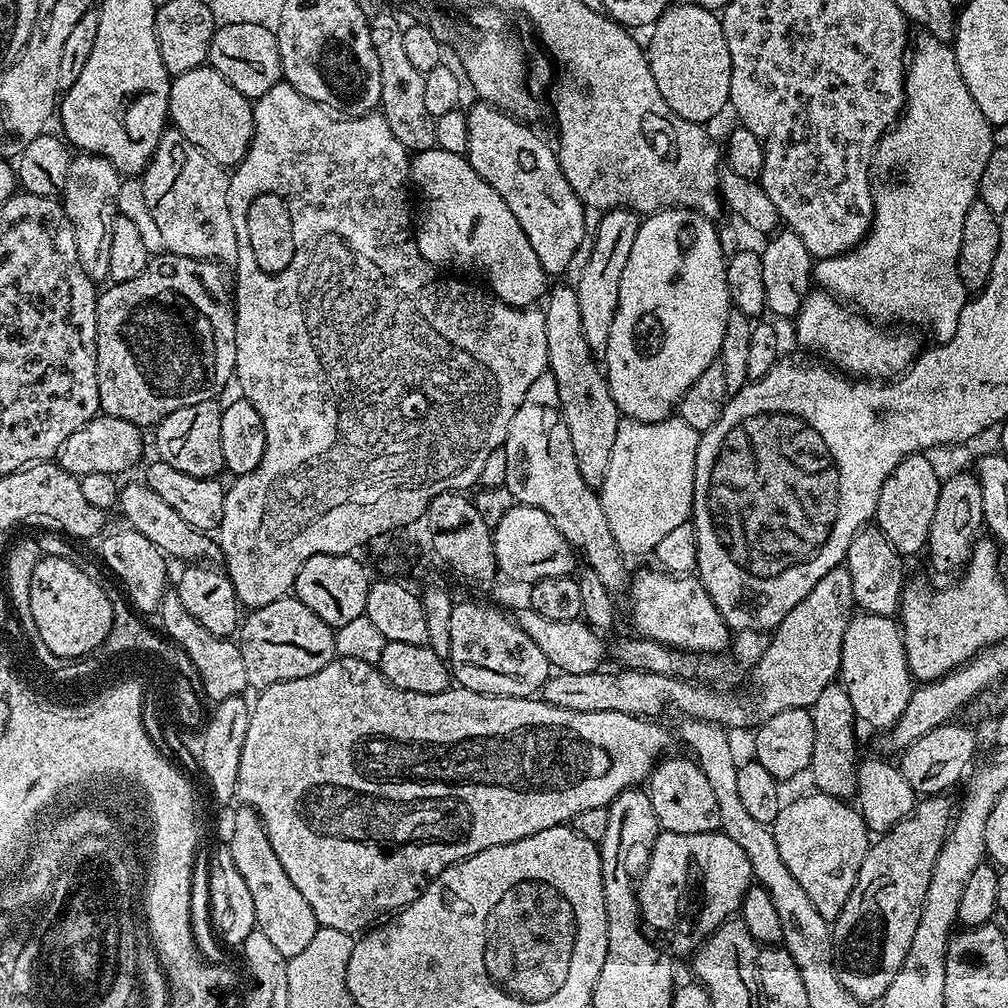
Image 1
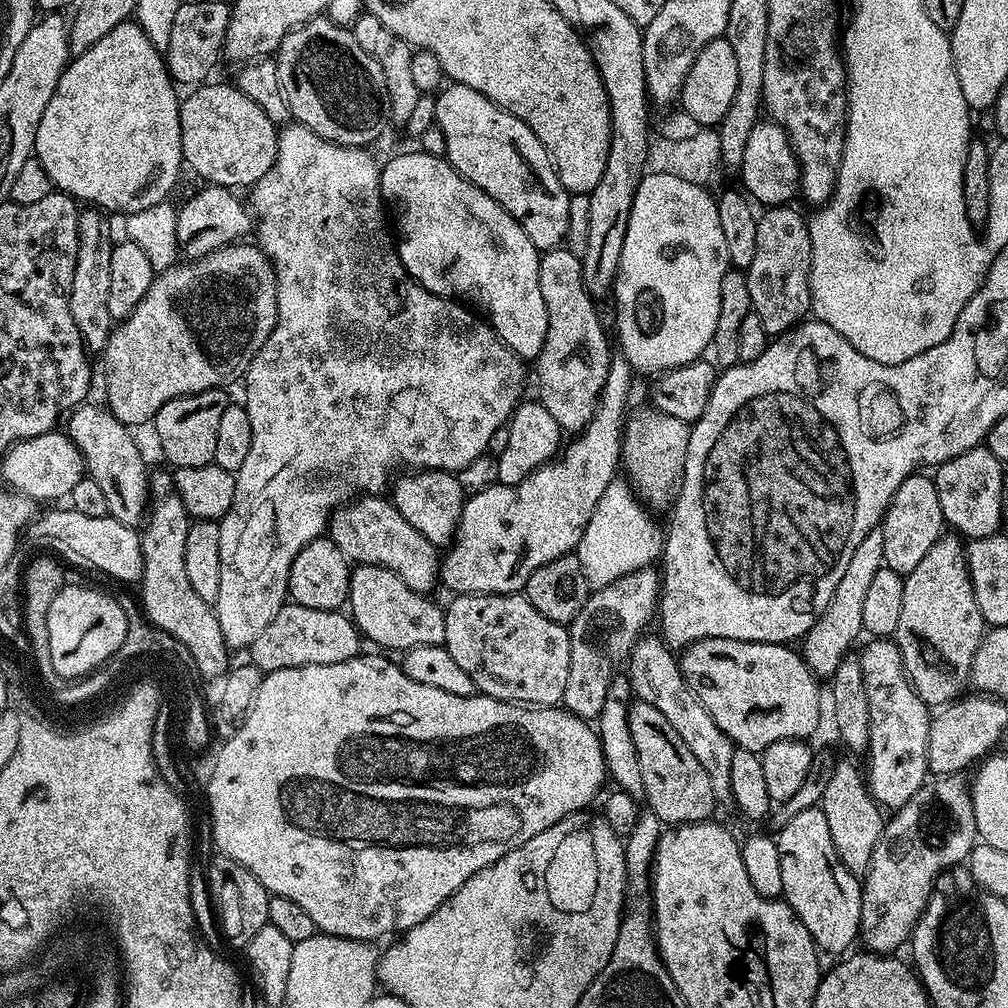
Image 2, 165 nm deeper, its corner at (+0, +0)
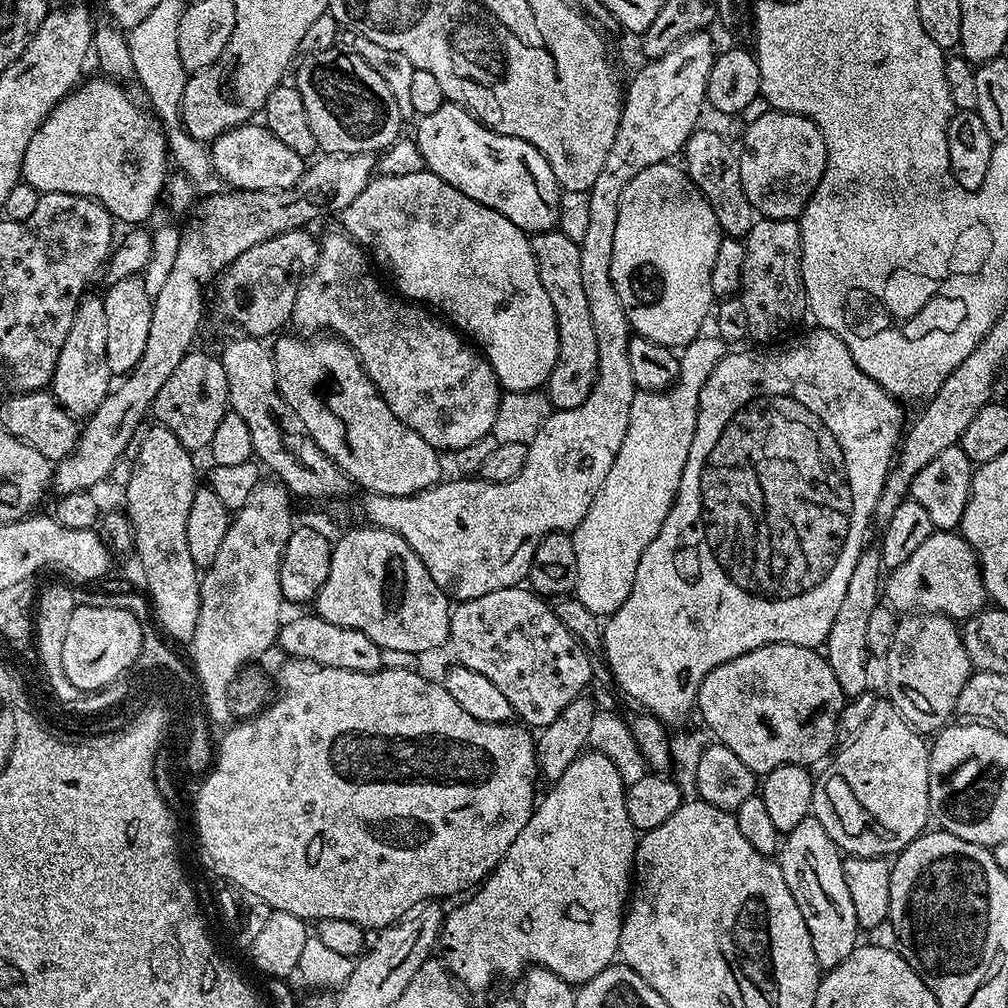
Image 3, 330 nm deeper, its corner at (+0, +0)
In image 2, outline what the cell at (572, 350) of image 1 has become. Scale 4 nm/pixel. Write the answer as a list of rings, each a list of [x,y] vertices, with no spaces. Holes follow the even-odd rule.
[[[567,246],[549,248],[540,252],[538,266],[538,286],[542,286],[542,302],[546,302],[548,325],[546,326],[546,342],[534,361],[536,380],[540,383],[538,399],[550,410],[554,422],[565,433],[579,434],[594,418],[596,407],[602,394],[602,386],[606,386],[606,374],[610,370],[613,349],[608,349],[608,336],[604,333],[604,324],[596,313],[597,301],[586,290],[584,285],[584,261],[576,256]]]

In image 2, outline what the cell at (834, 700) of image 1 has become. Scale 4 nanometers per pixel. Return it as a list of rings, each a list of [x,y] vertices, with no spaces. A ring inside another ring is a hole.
[[[837,759],[818,806],[826,814],[826,826],[830,826],[836,859],[842,862],[842,866],[846,866],[846,870],[857,874],[867,873],[874,848],[884,833],[886,816],[883,816],[885,813],[881,805],[877,804],[869,792],[861,769],[859,772],[850,761]]]

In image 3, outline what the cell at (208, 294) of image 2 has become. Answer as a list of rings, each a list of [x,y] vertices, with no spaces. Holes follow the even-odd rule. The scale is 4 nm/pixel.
[[[297,230],[278,234],[258,246],[250,246],[246,254],[238,254],[235,262],[220,273],[214,284],[216,304],[221,314],[241,324],[244,327],[241,329],[250,336],[268,338],[271,332],[279,333],[279,328],[291,321],[298,278],[307,276],[320,257],[317,237],[310,233]]]

